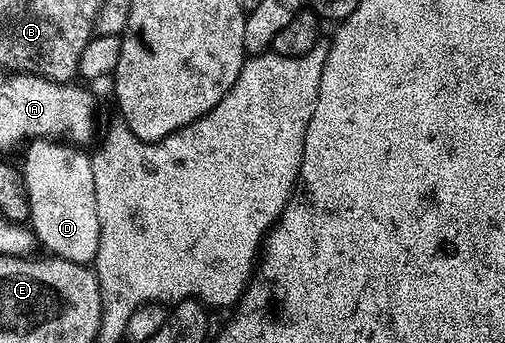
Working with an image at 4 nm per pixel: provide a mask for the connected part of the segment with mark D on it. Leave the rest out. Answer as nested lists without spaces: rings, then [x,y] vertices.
[[[32,139],[27,142],[28,150],[24,153],[24,169],[22,168],[22,180],[24,189],[28,192],[28,202],[30,203],[30,228],[35,240],[45,245],[47,252],[53,258],[59,259],[64,263],[73,265],[88,265],[95,262],[96,252],[100,246],[100,228],[98,227],[98,203],[94,199],[94,171],[92,170],[92,159],[87,152],[83,153],[83,148],[77,147],[72,143],[65,143],[60,139]]]

